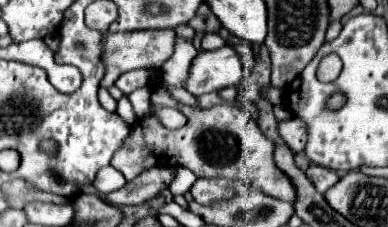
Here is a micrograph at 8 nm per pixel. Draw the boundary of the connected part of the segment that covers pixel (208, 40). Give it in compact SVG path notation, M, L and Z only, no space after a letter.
M206 33L202 37L202 49L216 49L216 47L222 47L222 45L226 45L226 43L218 33Z

